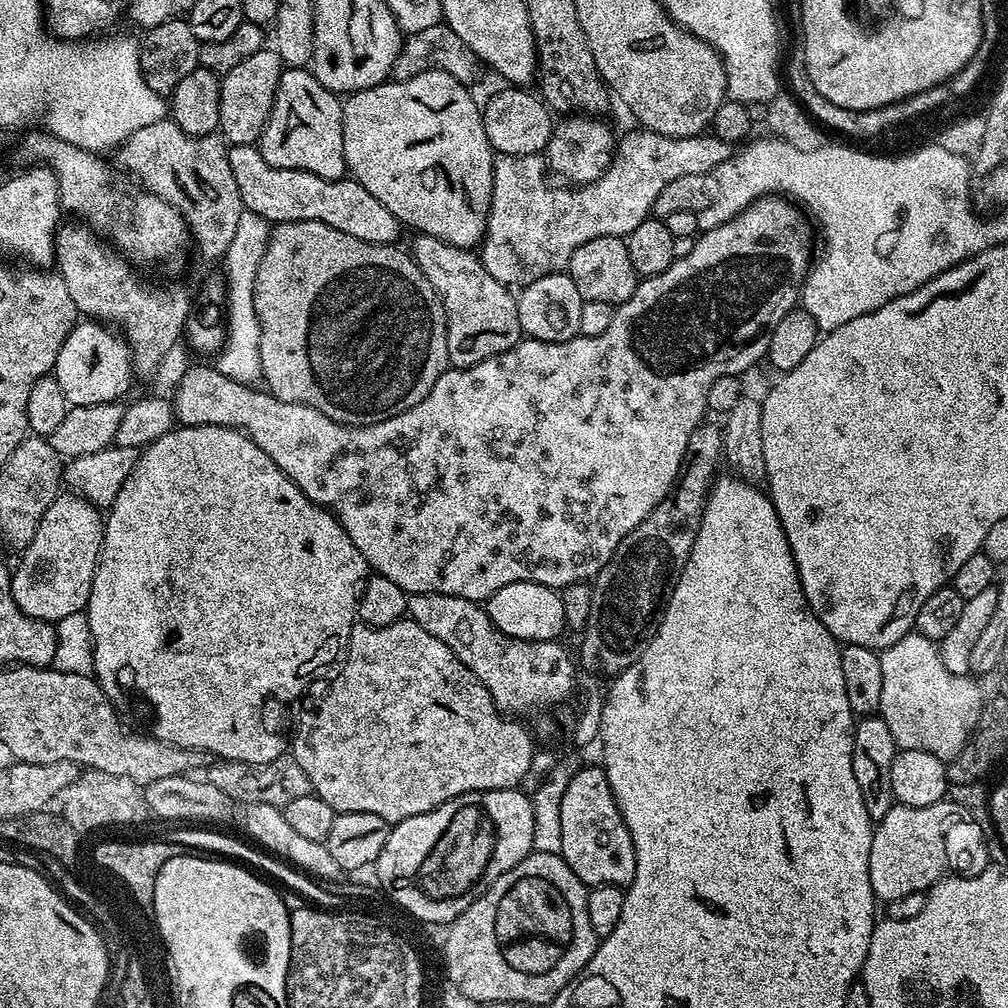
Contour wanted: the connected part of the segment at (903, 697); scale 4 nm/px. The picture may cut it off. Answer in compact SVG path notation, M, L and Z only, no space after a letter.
M913 630L880 652L882 702L878 715L890 726L900 750L926 750L945 762L967 745L980 721L986 695L968 676L955 676L942 664L937 641Z

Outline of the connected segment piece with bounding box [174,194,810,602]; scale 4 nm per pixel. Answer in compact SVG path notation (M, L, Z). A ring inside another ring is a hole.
M776 194L763 196L760 200L753 202L748 208L745 208L744 211L739 212L730 222L726 222L722 226L718 226L709 232L700 232L694 240L696 245L685 256L684 253L677 255L670 267L662 274L641 279L637 283L631 298L625 304L619 305L616 308L616 316L610 321L609 328L603 334L598 334L597 336L578 335L570 338L566 342L542 342L541 340L524 338L510 350L499 352L497 356L486 358L482 362L478 362L469 368L449 367L438 378L438 382L434 382L434 386L430 386L430 394L426 394L426 398L422 398L422 402L418 402L413 408L406 410L402 414L398 414L394 418L383 420L377 424L339 424L338 422L334 422L334 418L326 418L326 414L322 414L322 410L314 410L314 406L306 406L298 402L282 402L267 390L261 390L259 392L259 387L251 384L242 384L234 378L226 378L226 374L222 374L215 366L208 365L207 368L204 364L198 365L197 368L188 368L185 370L184 377L181 378L180 385L176 388L176 396L174 395L176 419L184 426L190 424L194 426L202 426L203 424L206 426L226 426L227 428L239 428L240 431L245 432L259 448L266 450L266 454L272 459L274 466L278 466L278 470L282 470L282 474L289 476L306 494L306 498L310 498L322 508L327 508L335 516L336 521L342 526L342 530L346 530L350 542L354 542L354 546L358 546L358 554L362 554L362 558L366 558L369 569L375 575L381 576L382 578L390 578L390 582L402 586L404 592L409 594L419 594L421 592L450 594L458 598L486 602L495 592L502 590L502 586L510 586L510 582L514 582L515 580L538 582L542 586L555 588L557 590L563 590L571 584L582 584L591 581L603 570L606 562L610 562L610 558L614 554L616 547L622 542L622 538L626 538L626 534L630 534L630 530L634 530L634 526L641 524L654 510L654 506L658 506L658 502L662 502L662 498L668 496L668 491L676 483L676 476L679 474L680 467L684 461L686 442L690 442L690 434L694 434L694 430L705 419L706 413L708 412L706 394L710 390L711 384L723 376L740 376L744 374L747 368L754 367L759 360L763 361L767 357L768 347L772 341L774 330L778 326L778 322L782 322L784 315L797 307L800 290L804 287L804 278L808 275L810 256L808 260L808 232L804 229L804 220L806 221L805 213L793 207L787 199L781 198Z

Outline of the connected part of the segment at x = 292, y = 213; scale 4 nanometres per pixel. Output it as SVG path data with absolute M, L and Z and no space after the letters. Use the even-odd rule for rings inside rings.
M233 144L229 147L228 157L245 209L258 214L269 225L313 220L326 222L326 226L334 226L334 230L342 230L342 234L350 234L350 238L362 238L362 242L396 244L399 241L400 220L394 218L394 214L390 214L390 210L386 210L386 206L382 206L382 202L378 202L378 198L357 180L327 180L306 170L275 168L262 158L256 144Z

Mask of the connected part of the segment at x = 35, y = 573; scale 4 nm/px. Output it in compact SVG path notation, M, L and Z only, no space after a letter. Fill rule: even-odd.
M75 494L56 497L46 514L42 514L34 538L19 553L20 565L12 572L14 602L18 602L22 614L55 622L87 609L104 537L104 522L101 509L90 501Z

